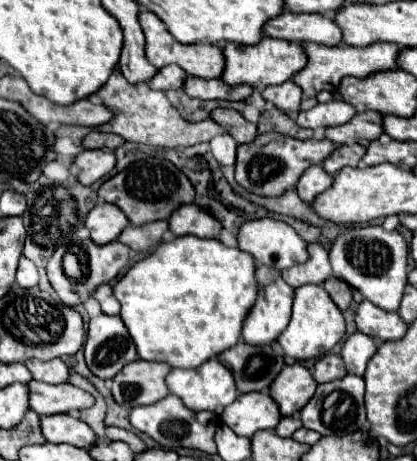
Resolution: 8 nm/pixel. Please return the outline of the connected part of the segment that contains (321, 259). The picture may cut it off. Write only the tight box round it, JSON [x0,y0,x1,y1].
[282,244,332,288]

